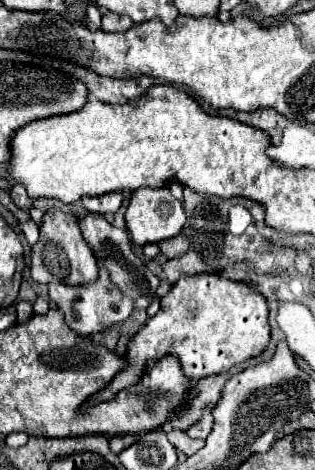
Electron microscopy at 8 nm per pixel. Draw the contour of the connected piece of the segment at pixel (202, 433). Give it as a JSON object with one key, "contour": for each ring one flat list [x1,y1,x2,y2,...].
{"contour":[[207,410,207,412,203,414,201,422,193,424,191,428,187,428,185,434,187,434,189,438,207,438,209,432,211,432,211,428,213,428,213,416,211,416,211,412]]}

